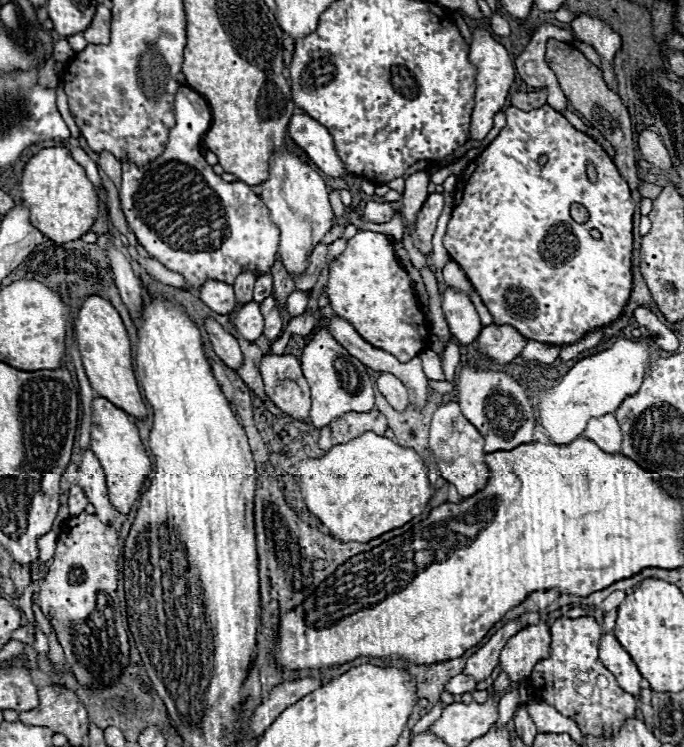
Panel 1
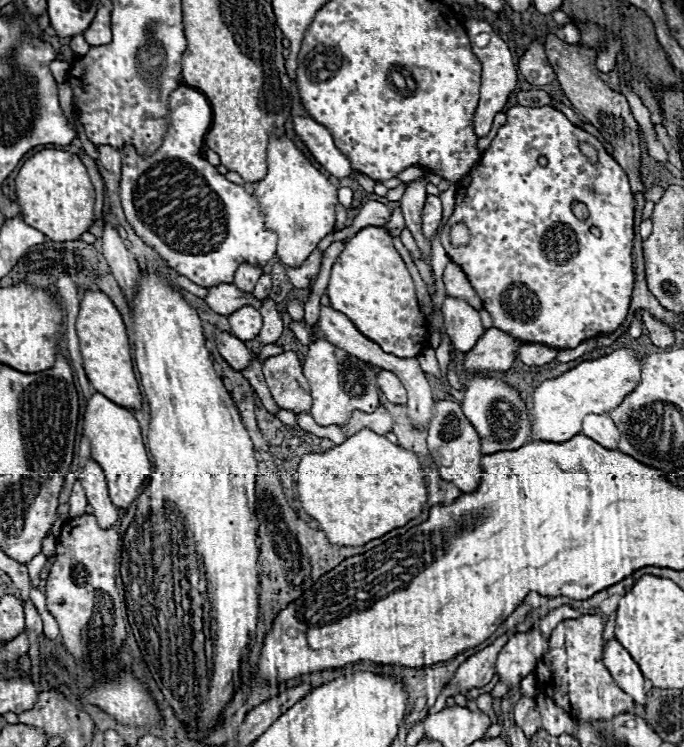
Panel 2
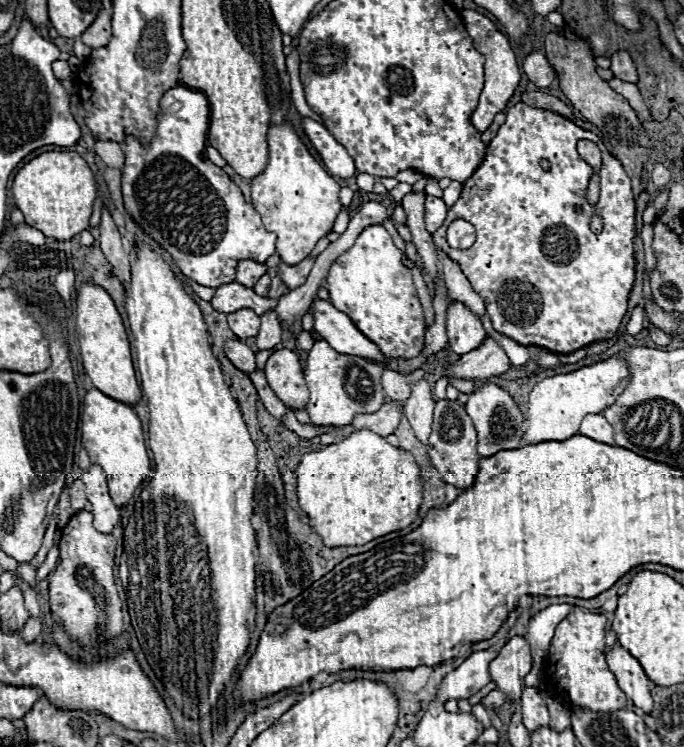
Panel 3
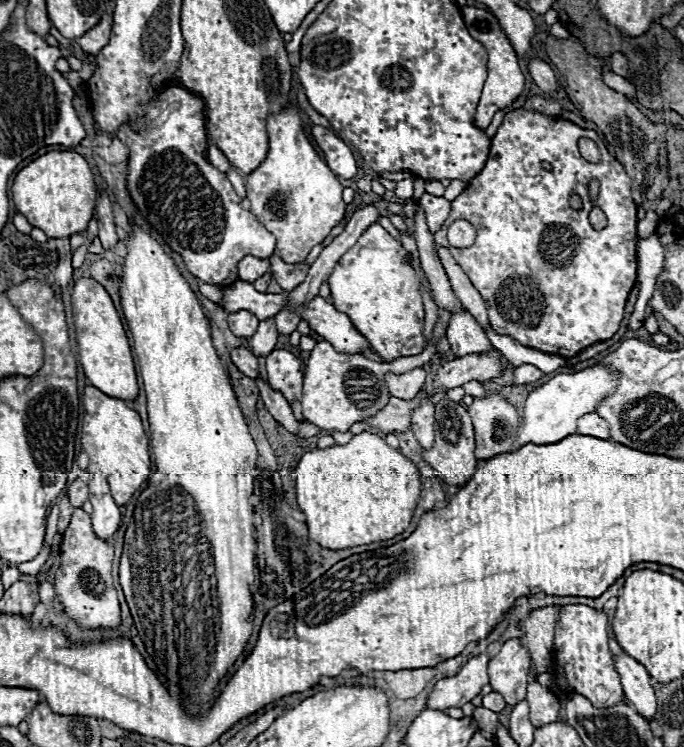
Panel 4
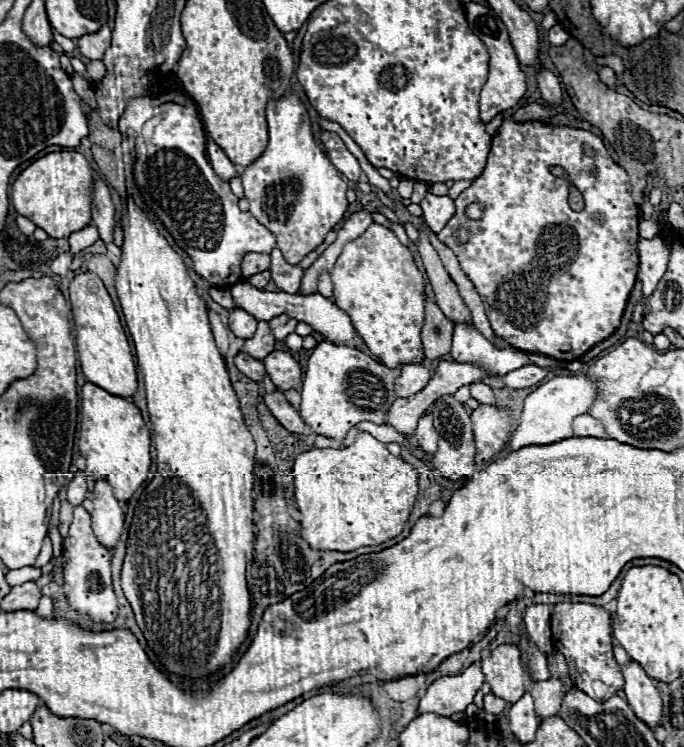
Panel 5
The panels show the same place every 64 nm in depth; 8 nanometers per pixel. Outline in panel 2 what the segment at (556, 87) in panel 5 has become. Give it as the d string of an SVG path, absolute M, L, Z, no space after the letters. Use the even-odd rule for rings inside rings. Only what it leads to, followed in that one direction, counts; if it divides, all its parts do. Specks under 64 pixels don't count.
M540 38L536 42L532 42L530 48L526 50L526 54L520 58L520 72L534 86L546 86L556 78L554 70L550 68L550 64L546 60L544 46L542 46Z

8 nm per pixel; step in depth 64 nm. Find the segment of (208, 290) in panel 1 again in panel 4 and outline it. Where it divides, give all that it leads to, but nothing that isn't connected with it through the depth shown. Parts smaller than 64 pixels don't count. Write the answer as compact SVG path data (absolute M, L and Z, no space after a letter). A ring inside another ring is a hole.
M234 282L232 286L224 288L224 304L222 308L226 312L238 312L248 310L256 318L266 320L276 316L284 306L288 304L288 296L284 294L270 294L270 292L258 292L248 282Z

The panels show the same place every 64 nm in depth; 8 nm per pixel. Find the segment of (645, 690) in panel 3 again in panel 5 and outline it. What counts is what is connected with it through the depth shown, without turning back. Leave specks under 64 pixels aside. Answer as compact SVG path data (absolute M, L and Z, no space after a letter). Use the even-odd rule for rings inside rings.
M628 662L628 666L622 668L624 674L624 694L636 716L646 722L652 730L660 726L662 720L662 698L656 686L652 684L652 678L644 672L644 668L636 662Z

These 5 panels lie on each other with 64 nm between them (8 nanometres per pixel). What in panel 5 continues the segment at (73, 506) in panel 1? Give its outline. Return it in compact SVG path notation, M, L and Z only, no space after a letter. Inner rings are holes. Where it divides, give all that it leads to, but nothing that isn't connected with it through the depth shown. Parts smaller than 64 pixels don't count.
M82 474L74 476L74 478L68 482L68 490L66 490L66 494L68 494L68 502L70 502L70 504L74 504L74 506L82 504L82 500L84 500L86 494L88 494L86 480L84 480Z

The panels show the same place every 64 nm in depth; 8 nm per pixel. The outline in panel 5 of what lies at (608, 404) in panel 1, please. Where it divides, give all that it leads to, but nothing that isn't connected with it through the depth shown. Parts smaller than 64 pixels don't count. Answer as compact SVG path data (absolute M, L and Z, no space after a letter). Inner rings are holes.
M584 374L558 376L542 384L524 400L524 410L522 410L516 430L510 436L508 450L516 452L518 448L524 448L526 444L556 444L558 440L570 438L574 416L586 414L594 396L596 396L596 384L592 380L586 380Z

